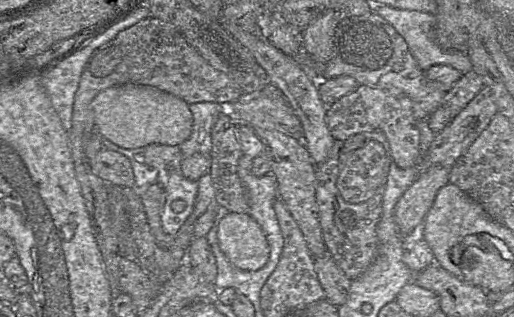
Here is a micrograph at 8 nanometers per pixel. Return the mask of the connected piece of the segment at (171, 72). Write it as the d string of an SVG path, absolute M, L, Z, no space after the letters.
M150 16L120 31L89 56L75 93L68 140L76 178L105 264L111 301L122 293L122 290L118 282L119 248L112 227L108 183L93 173L85 149L88 139L96 129L92 107L94 97L107 88L128 83L154 86L183 99L188 105L198 102L235 102L243 96L242 86L233 77L215 69L175 25L156 17Z

